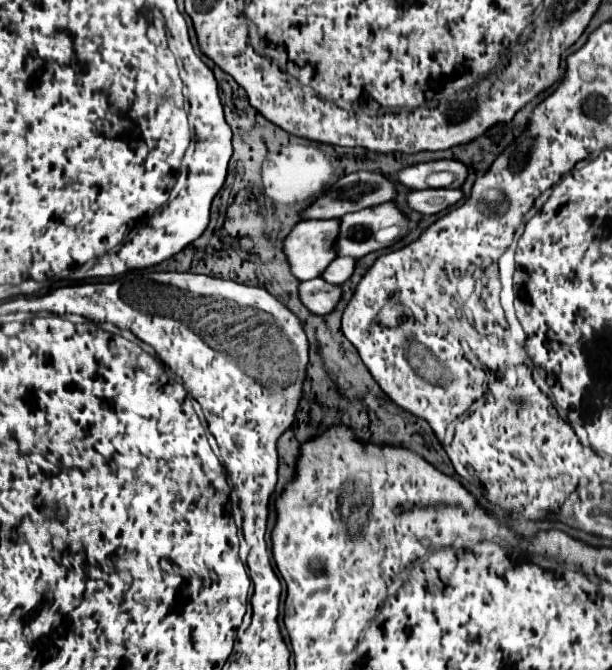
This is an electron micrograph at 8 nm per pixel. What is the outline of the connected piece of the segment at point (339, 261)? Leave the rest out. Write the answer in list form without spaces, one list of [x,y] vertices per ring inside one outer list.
[[[337,257],[321,273],[321,279],[325,279],[327,283],[333,283],[333,285],[341,285],[343,281],[347,281],[351,277],[353,269],[355,269],[353,257]]]

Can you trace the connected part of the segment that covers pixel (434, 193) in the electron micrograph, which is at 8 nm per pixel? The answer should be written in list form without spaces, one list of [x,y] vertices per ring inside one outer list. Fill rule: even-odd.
[[[423,189],[407,193],[407,205],[419,213],[433,215],[457,203],[463,197],[459,189]]]

